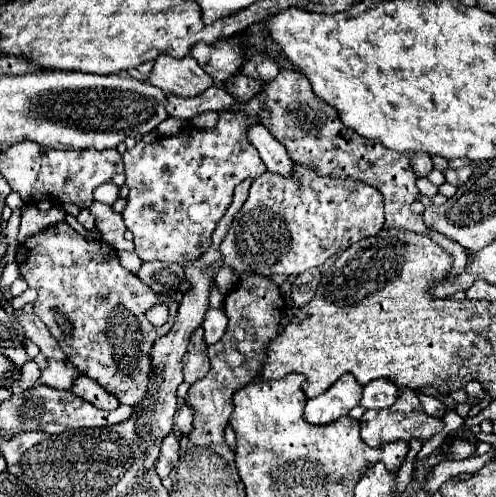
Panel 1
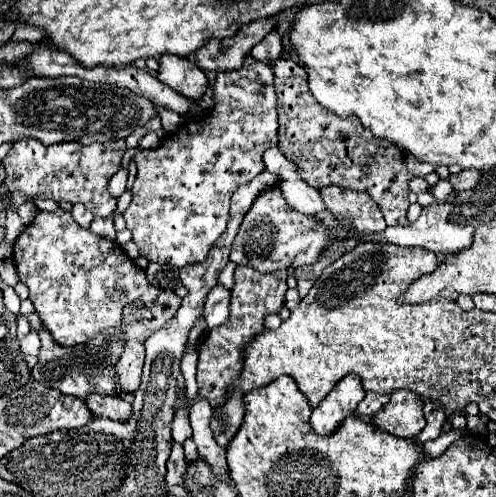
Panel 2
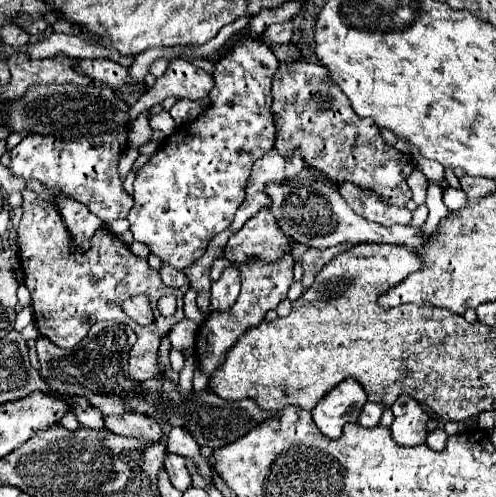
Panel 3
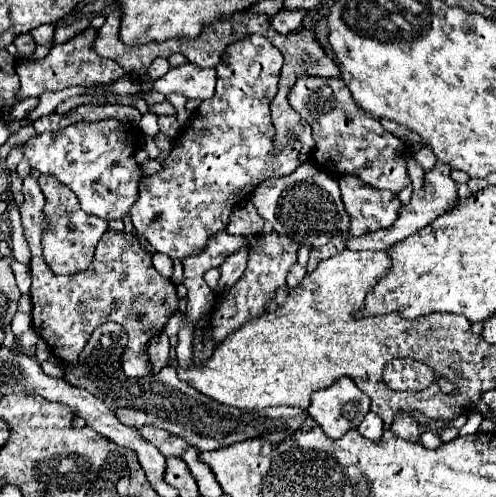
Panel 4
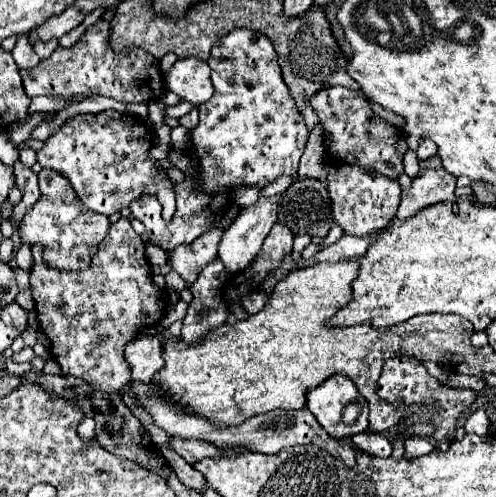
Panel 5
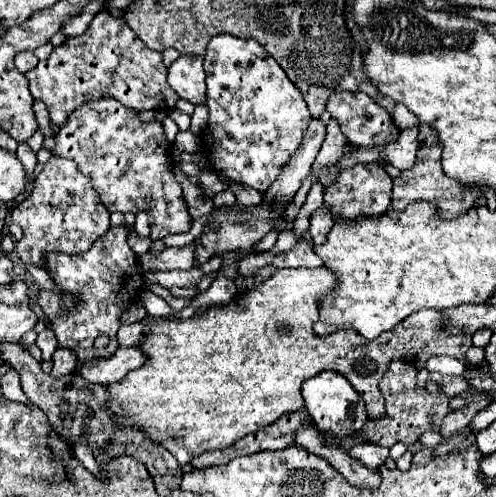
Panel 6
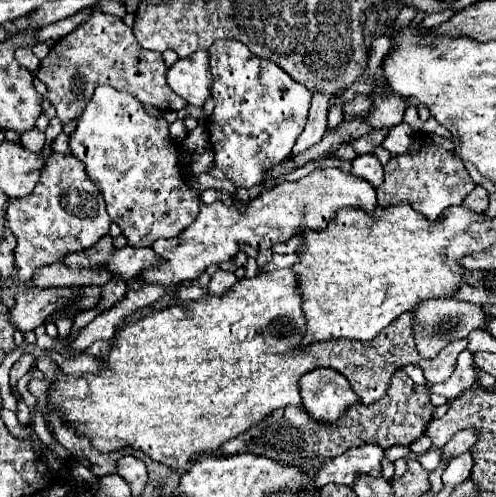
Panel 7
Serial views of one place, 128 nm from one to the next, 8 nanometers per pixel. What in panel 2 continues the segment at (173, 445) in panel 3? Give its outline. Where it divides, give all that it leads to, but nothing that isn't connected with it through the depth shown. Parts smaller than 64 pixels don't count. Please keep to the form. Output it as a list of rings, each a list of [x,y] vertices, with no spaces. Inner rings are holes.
[[[186,392],[180,394],[180,402],[176,406],[176,414],[174,414],[174,422],[172,422],[172,438],[174,442],[180,442],[184,444],[184,440],[192,438],[192,428],[190,428],[190,422],[188,422],[188,398],[186,398]]]

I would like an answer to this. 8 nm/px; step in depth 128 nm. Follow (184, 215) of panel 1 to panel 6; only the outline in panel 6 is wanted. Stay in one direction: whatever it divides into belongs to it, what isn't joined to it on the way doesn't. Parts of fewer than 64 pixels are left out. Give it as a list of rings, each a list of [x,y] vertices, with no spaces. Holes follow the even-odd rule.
[[[218,34],[210,40],[206,56],[204,56],[204,72],[206,72],[206,88],[208,88],[208,158],[214,166],[214,172],[218,172],[222,178],[252,186],[260,194],[264,194],[272,182],[282,172],[282,166],[288,162],[288,158],[296,152],[300,146],[304,132],[310,122],[310,112],[304,102],[302,92],[290,82],[286,72],[280,68],[280,64],[256,42],[256,40],[244,40],[230,34]],[[138,212],[138,214],[136,214],[134,230],[136,230],[136,234],[138,234],[138,236],[148,236],[148,234],[150,234],[150,226],[148,226],[148,214],[146,214],[146,212]]]

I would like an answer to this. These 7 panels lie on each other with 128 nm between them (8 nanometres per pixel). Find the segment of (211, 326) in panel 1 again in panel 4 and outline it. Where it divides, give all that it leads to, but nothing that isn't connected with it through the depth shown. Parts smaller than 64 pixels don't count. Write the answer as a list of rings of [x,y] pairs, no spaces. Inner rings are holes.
[[[240,248],[238,252],[234,252],[232,256],[228,256],[224,260],[224,264],[220,266],[220,284],[218,284],[218,292],[226,290],[226,288],[232,288],[240,276],[244,274],[246,270],[246,260],[248,260],[248,252],[250,248]]]

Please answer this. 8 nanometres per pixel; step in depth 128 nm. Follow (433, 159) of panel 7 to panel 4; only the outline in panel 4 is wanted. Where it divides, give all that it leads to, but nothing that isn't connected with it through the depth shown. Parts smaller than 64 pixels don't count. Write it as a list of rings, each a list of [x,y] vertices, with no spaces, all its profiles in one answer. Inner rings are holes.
[[[436,162],[436,166],[432,170],[426,170],[424,186],[418,192],[412,192],[412,200],[400,208],[400,218],[392,226],[366,234],[366,236],[360,236],[360,238],[350,236],[346,240],[346,248],[348,250],[386,250],[390,244],[396,244],[396,242],[408,238],[410,234],[414,234],[416,230],[424,228],[426,224],[430,224],[436,216],[440,216],[440,212],[446,212],[452,208],[452,204],[456,204],[456,200],[458,200],[458,194],[456,194],[456,182],[451,177],[451,167],[448,164]]]

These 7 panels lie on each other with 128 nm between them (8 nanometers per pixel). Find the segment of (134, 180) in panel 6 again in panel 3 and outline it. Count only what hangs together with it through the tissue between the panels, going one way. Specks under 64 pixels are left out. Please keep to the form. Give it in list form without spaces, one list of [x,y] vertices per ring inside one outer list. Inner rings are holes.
[[[116,128],[108,136],[80,136],[76,140],[60,140],[58,136],[32,136],[28,134],[18,146],[10,150],[10,172],[28,180],[38,178],[44,186],[60,190],[70,198],[80,200],[104,224],[126,218],[134,206],[132,196],[124,190],[118,176],[118,160],[128,146],[126,128]]]

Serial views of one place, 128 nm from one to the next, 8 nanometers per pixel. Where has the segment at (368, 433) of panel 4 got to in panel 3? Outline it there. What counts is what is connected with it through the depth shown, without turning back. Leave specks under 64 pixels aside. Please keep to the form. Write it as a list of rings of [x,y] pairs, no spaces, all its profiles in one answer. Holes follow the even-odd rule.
[[[368,402],[368,404],[364,406],[364,412],[362,412],[358,424],[364,426],[364,428],[374,428],[374,426],[380,424],[382,412],[384,412],[384,406],[382,406],[382,404],[372,404],[372,402]]]

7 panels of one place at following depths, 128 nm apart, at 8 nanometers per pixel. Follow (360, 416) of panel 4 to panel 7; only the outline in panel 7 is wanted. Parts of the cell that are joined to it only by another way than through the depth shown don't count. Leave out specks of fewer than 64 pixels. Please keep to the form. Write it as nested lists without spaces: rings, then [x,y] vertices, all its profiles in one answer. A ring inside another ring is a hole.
[[[316,368],[304,374],[300,378],[300,396],[308,414],[324,424],[336,422],[350,404],[358,402],[350,382],[332,368]]]

